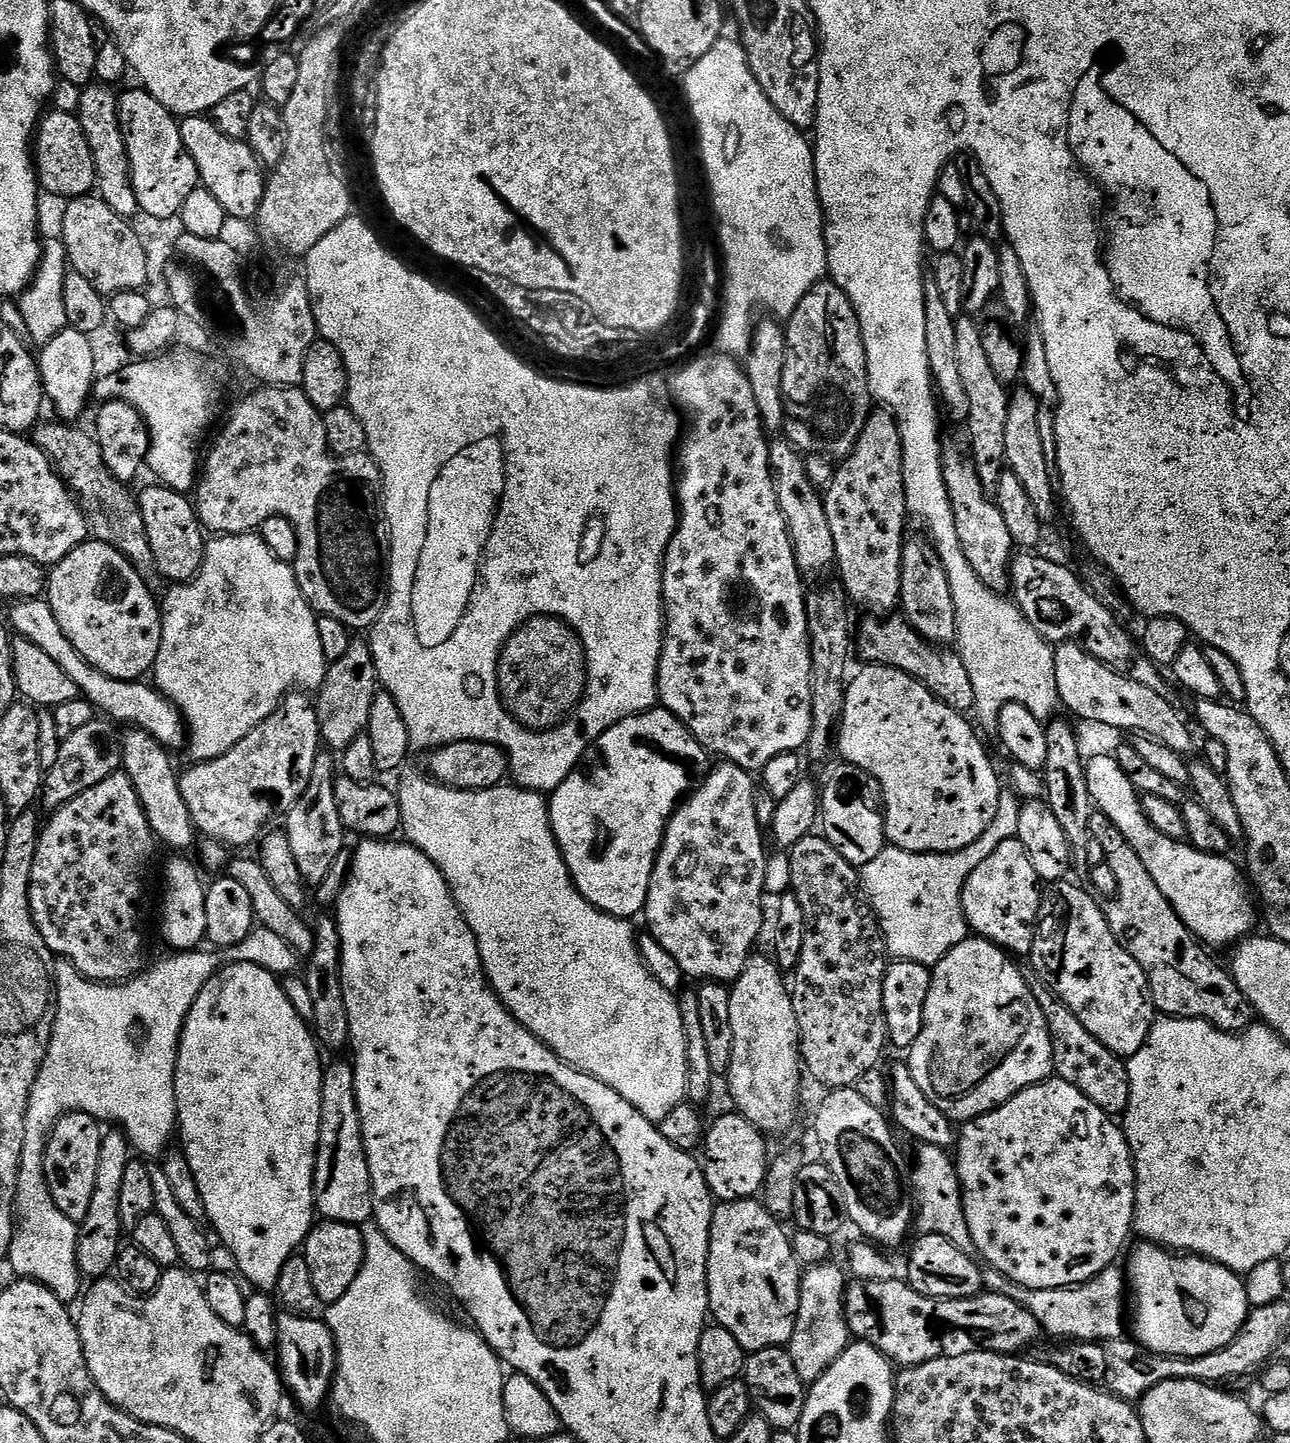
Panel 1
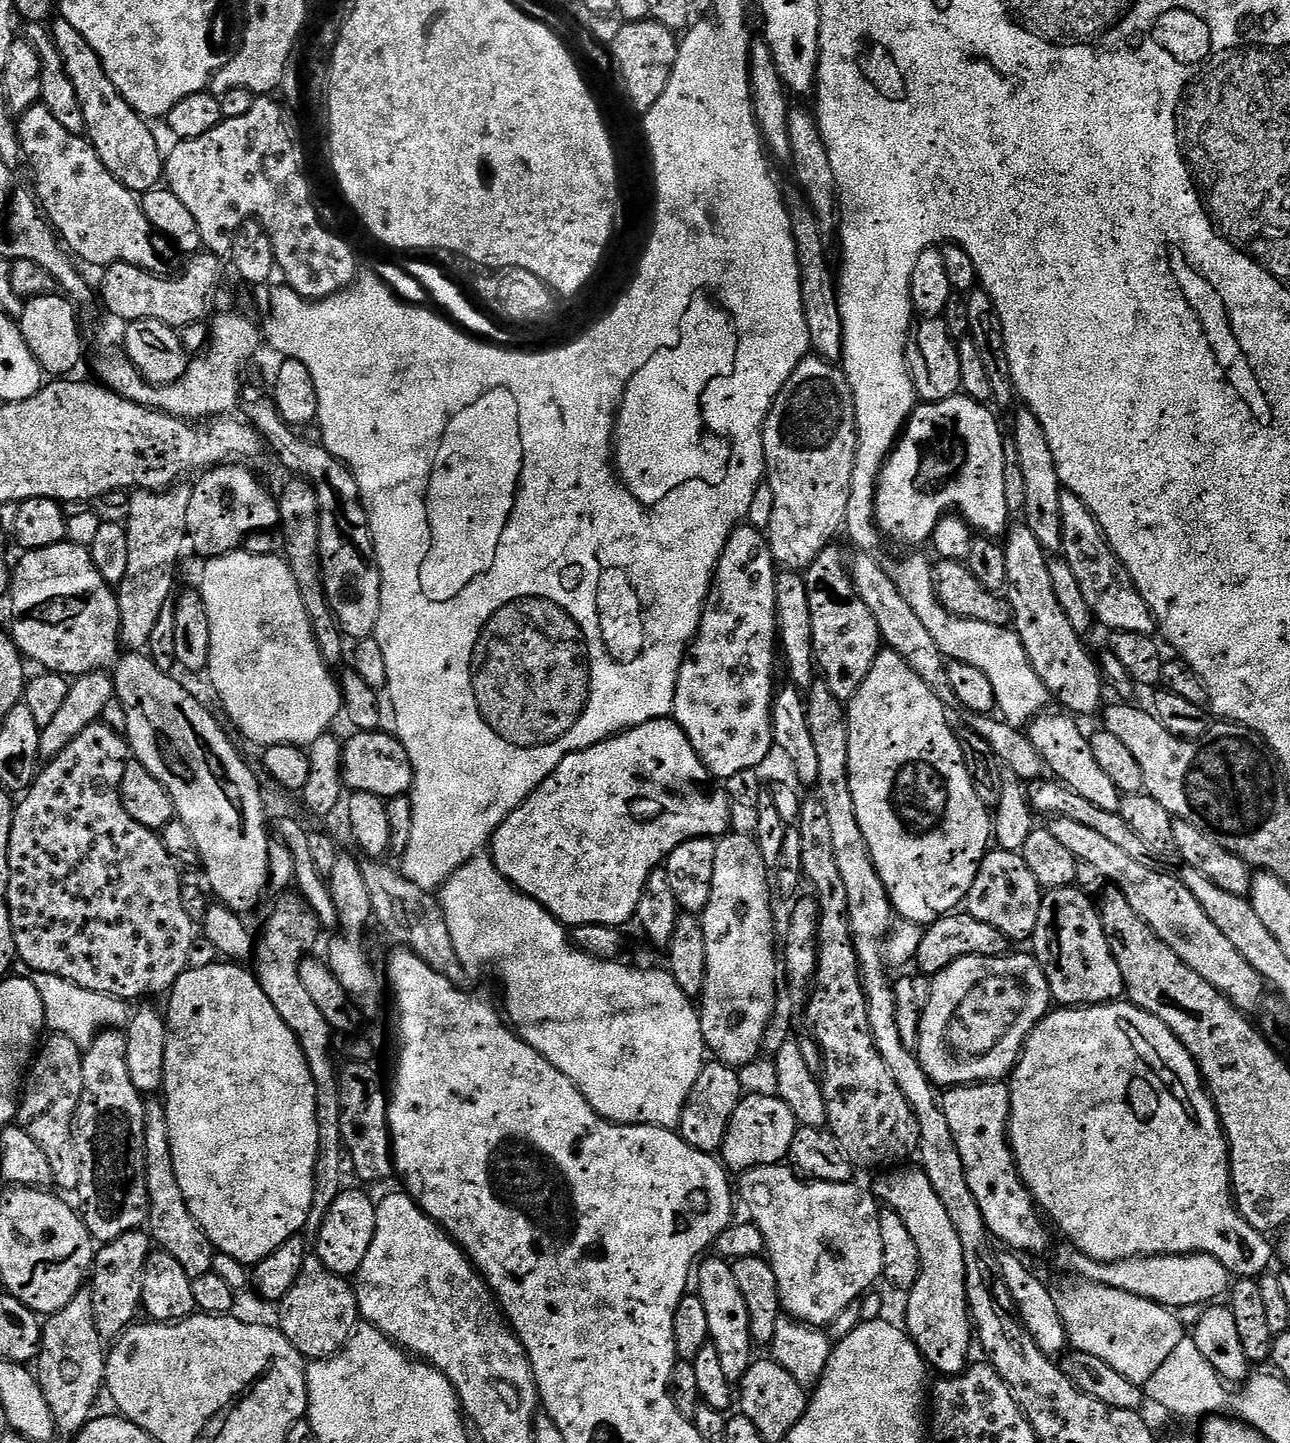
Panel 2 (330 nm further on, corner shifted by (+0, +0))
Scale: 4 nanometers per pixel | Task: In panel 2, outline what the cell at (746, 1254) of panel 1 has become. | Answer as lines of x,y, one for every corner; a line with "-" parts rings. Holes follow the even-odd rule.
719,1258
711,1259
705,1259
698,1268
698,1294
702,1298
702,1306
706,1306
706,1319
710,1321
708,1339
718,1350
718,1358
722,1362
726,1378
739,1382
754,1359
754,1341
752,1331
748,1328
750,1314
746,1310
746,1298
742,1298
742,1290
738,1290
738,1282
734,1282
731,1263

